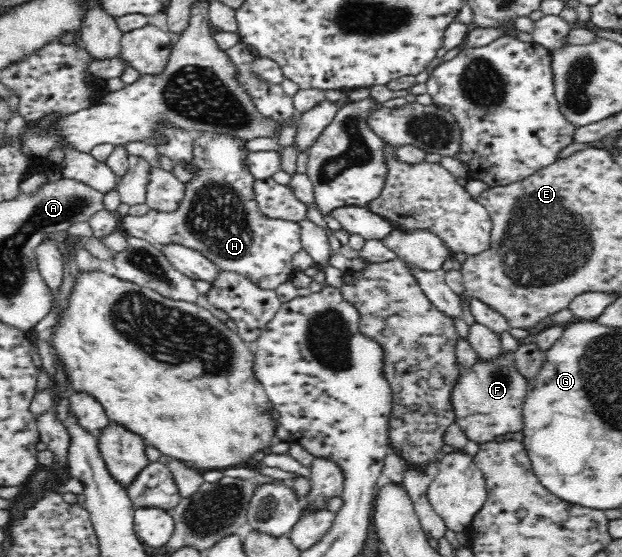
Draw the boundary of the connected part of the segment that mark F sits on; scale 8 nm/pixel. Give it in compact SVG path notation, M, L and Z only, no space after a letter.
M503 351L487 360L478 357L471 367L461 369L451 390L450 407L454 411L454 422L461 428L468 441L480 444L487 443L498 435L511 436L512 433L521 431L523 427L522 405L528 394L528 383L529 379L517 369L512 353Z

